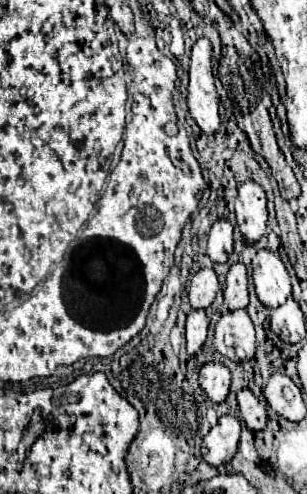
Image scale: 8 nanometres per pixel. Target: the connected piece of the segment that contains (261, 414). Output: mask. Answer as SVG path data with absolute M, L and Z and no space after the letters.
M243 389L237 395L237 403L239 403L241 417L243 417L243 421L245 421L245 425L247 425L249 431L261 431L261 429L265 429L265 425L267 425L265 405L261 405L261 401L249 389Z

